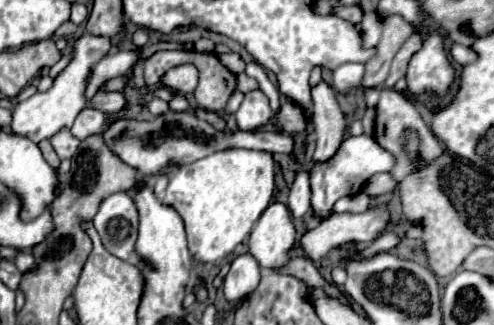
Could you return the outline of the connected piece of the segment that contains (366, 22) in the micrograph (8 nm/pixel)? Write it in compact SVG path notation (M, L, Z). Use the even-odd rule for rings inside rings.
M368 13L364 19L362 19L362 37L364 37L364 47L374 47L378 41L380 41L380 35L382 35L382 23L380 19L376 17L376 13Z

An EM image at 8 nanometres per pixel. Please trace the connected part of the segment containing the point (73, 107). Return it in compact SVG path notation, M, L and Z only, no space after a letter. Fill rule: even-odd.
M84 33L80 39L76 39L72 59L70 59L68 67L54 79L52 87L44 93L36 91L30 99L22 101L12 111L12 131L32 139L34 143L40 143L42 139L50 139L56 131L60 131L64 127L72 127L78 113L88 105L86 85L88 85L90 73L98 65L98 61L106 55L108 55L108 51L104 51L104 37L102 35Z

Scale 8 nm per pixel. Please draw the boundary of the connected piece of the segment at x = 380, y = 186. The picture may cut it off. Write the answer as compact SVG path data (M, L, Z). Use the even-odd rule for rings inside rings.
M380 173L372 177L372 183L366 187L364 193L370 197L380 197L380 195L392 193L394 189L396 189L396 181L388 173Z

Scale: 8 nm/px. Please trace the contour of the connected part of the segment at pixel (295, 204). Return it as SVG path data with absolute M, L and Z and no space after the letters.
M306 171L298 173L290 187L288 209L294 217L302 217L310 209L310 175Z

